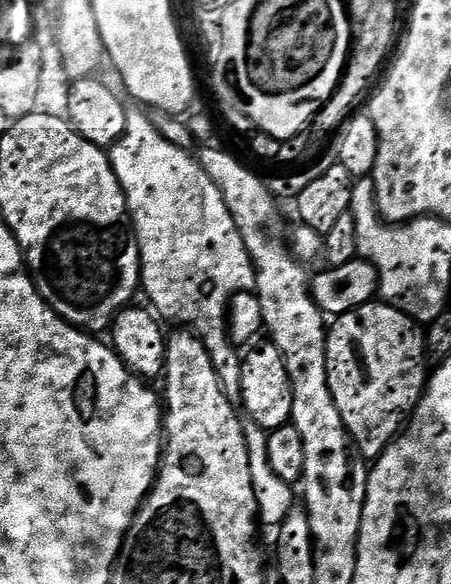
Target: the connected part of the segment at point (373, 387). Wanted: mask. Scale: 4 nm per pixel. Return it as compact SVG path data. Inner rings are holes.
M381 301L365 303L360 305L360 309L352 309L337 316L329 324L326 332L326 356L328 389L332 389L332 401L336 401L336 409L340 409L340 417L362 458L373 461L393 439L398 438L426 390L428 356L423 328L400 313L400 309L389 307Z

